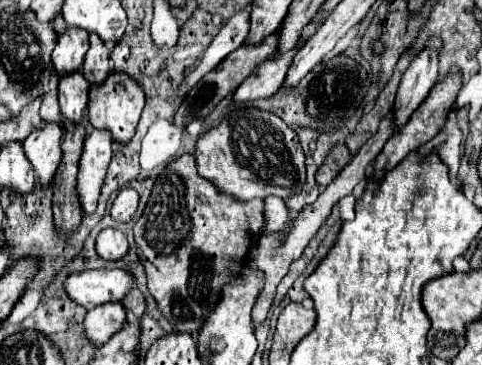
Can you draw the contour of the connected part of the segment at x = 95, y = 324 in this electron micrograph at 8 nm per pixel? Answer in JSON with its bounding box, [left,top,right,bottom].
[85,302,125,344]

